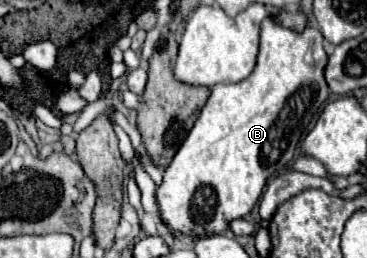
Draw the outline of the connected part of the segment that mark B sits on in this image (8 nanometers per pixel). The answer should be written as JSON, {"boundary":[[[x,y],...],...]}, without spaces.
{"boundary":[[[270,18],[264,20],[260,32],[260,54],[254,72],[242,82],[218,84],[212,88],[198,120],[164,170],[162,184],[156,188],[160,218],[172,232],[182,232],[194,240],[226,234],[232,220],[244,218],[252,212],[268,178],[292,162],[300,134],[330,94],[324,82],[324,66],[326,52],[322,48],[322,34],[312,22],[302,34],[296,34],[278,26]]]}

